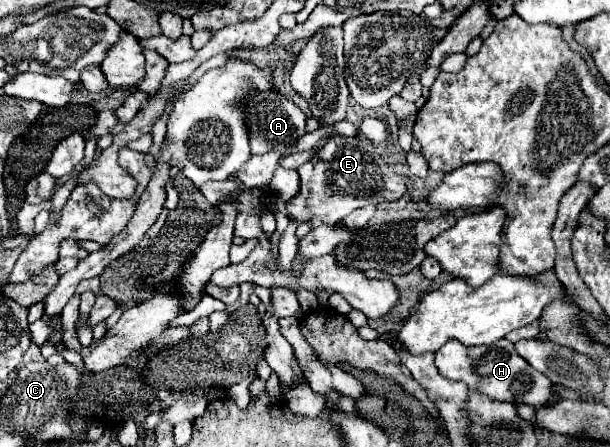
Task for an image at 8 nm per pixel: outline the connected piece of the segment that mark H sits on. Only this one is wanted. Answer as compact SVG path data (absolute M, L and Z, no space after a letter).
M449 339L449 343L445 343L437 351L435 365L443 377L463 381L469 385L469 389L479 391L495 401L527 403L541 407L551 399L553 393L553 383L543 373L535 371L521 355L517 355L515 345L509 339L499 339L495 345L477 345L477 347L465 347L463 343Z

